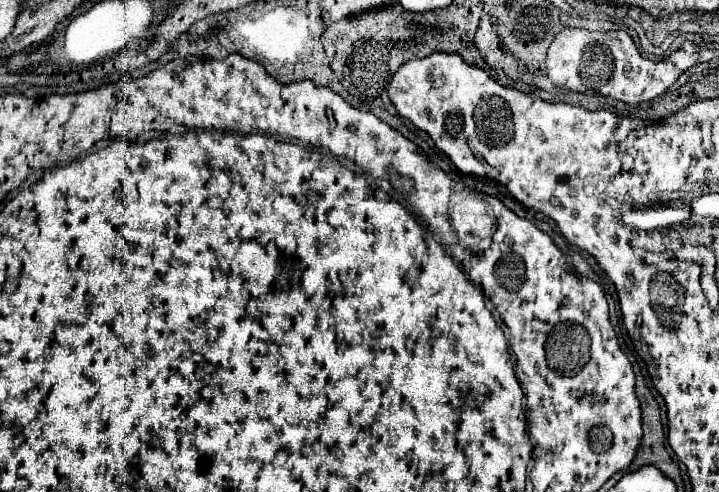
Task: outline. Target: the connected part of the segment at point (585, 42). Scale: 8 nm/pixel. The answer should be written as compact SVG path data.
M564 28L548 48L546 72L550 80L560 88L582 94L598 92L624 104L638 106L664 94L684 70L698 64L700 56L702 50L696 44L688 42L662 62L650 62L640 56L626 32L590 32L582 28Z

